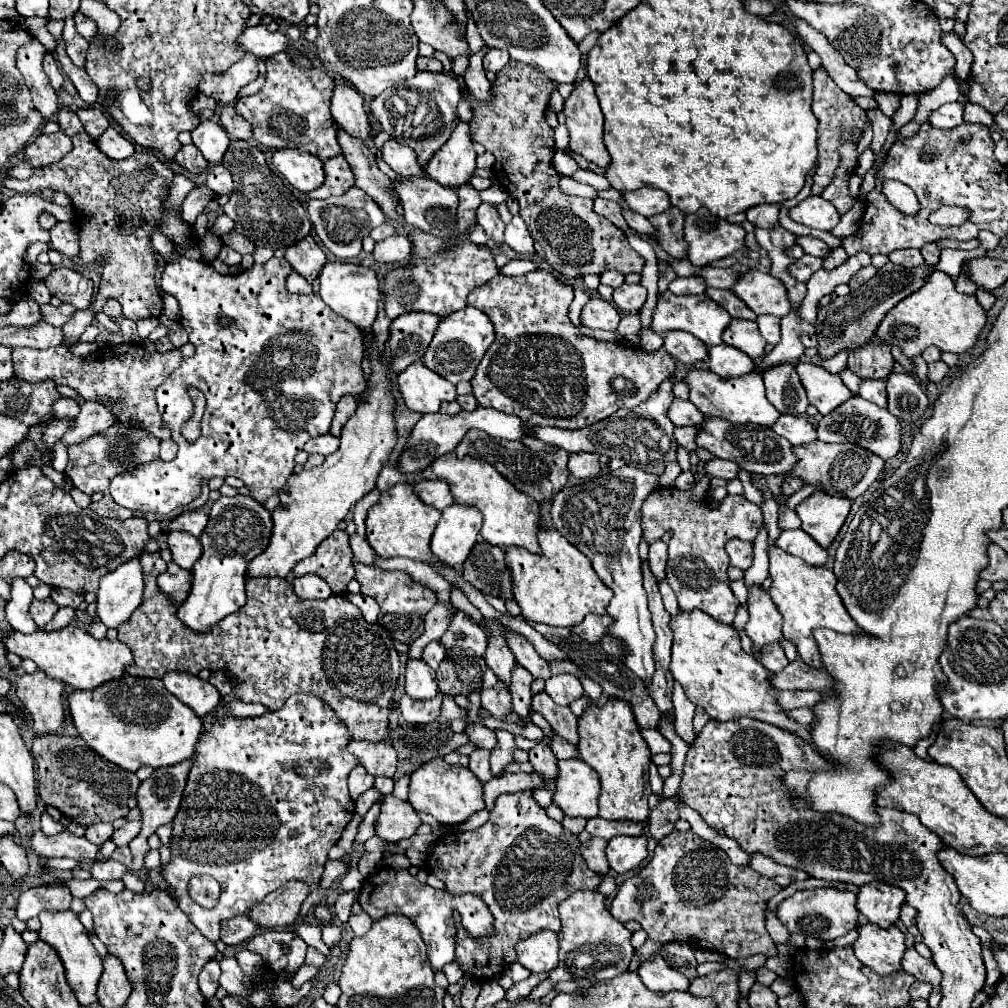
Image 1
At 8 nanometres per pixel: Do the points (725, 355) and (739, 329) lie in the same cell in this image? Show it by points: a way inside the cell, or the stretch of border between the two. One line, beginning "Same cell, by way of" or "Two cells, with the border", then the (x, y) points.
Two cells, with the border (723, 343), (734, 346), (735, 349), (741, 350), (753, 359)

